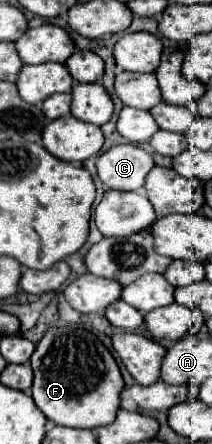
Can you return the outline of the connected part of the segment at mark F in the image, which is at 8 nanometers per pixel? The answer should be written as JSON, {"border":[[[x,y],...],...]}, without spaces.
{"border":[[[75,324],[51,328],[39,340],[29,364],[35,374],[31,386],[33,400],[55,424],[99,428],[115,420],[119,410],[119,394],[125,382],[115,358],[93,332]]]}

